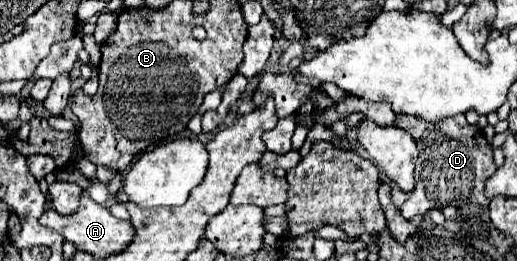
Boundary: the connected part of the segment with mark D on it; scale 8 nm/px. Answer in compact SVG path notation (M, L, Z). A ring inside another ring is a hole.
M454 116L454 122L456 122L456 128L460 128L458 134L462 132L462 136L458 138L450 138L442 134L436 128L436 124L430 124L418 118L414 118L414 124L408 130L418 142L420 156L416 160L416 170L414 170L416 188L400 208L400 214L406 220L446 204L452 204L456 208L462 204L482 204L482 206L490 204L490 198L484 194L484 182L496 170L492 160L492 146L484 138L482 130L478 130L476 126L470 126L464 116Z

